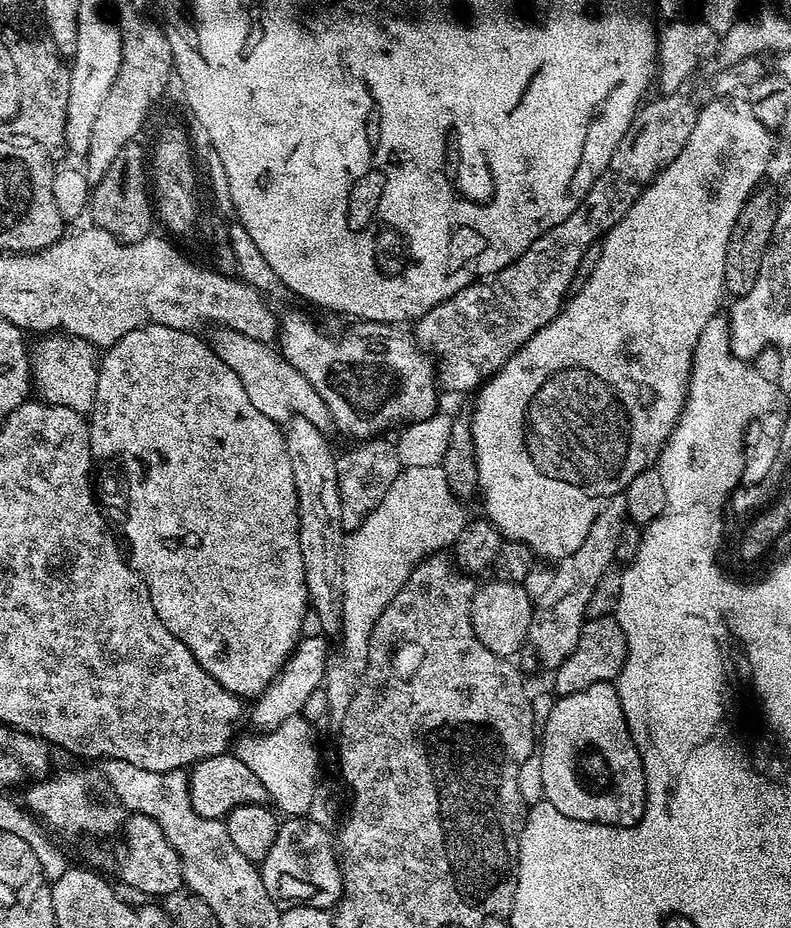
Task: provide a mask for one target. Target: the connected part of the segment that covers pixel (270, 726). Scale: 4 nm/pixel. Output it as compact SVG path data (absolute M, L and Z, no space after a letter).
M322 634L305 635L293 648L284 669L272 680L271 686L262 695L255 697L252 708L252 720L260 732L272 732L287 720L299 717L308 707L310 694L320 688L325 681L329 662L326 654L327 637Z

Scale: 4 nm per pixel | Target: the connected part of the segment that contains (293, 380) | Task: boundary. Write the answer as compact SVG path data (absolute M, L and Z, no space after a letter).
M217 327L210 339L210 347L216 357L240 380L257 410L262 410L266 418L277 422L287 422L295 416L310 421L313 427L324 430L329 427L328 411L314 394L314 390L301 378L296 370L289 367L287 361L282 359L275 351L272 352L267 343L246 338L229 328Z

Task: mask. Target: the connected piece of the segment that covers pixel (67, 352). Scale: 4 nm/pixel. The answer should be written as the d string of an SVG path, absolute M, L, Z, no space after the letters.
M62 332L45 335L39 340L42 341L37 344L35 352L33 350L30 360L32 380L41 394L39 397L49 405L62 405L81 414L89 413L96 398L99 372L95 347L87 340Z

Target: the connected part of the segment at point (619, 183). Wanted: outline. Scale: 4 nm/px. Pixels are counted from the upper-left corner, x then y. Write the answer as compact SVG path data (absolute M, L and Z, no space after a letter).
M664 94L661 100L652 100L637 111L632 125L618 142L606 170L590 186L584 196L584 203L579 204L558 226L546 230L513 264L506 265L487 282L466 285L461 292L451 296L446 302L434 306L425 316L415 321L414 340L421 349L427 350L434 357L434 376L439 387L448 392L468 392L479 389L488 377L493 376L506 361L542 326L549 324L559 314L570 296L570 282L573 281L578 262L590 246L603 241L609 230L618 226L622 218L634 206L645 188L656 179L667 164L674 162L690 138L690 130L696 125L697 105L692 105L681 94Z

